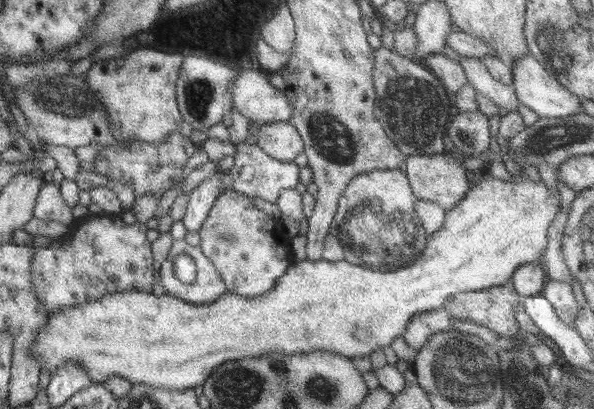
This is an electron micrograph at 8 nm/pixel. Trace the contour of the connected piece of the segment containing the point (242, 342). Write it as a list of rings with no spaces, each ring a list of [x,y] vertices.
[[[486,172],[485,176],[470,188],[464,199],[455,208],[445,213],[443,227],[437,229],[435,233],[430,234],[428,244],[425,245],[421,256],[417,257],[411,265],[407,265],[403,269],[379,271],[366,268],[365,266],[355,265],[345,259],[338,262],[330,262],[323,259],[309,261],[306,259],[294,262],[288,268],[288,271],[284,273],[284,276],[277,280],[276,287],[271,292],[263,293],[263,295],[257,297],[243,297],[227,291],[219,296],[215,302],[205,305],[189,304],[188,302],[182,301],[181,298],[176,298],[166,293],[157,295],[153,291],[151,293],[145,293],[133,289],[110,293],[109,295],[97,298],[96,301],[87,301],[84,305],[63,309],[63,311],[59,311],[57,314],[50,315],[48,324],[43,329],[40,329],[39,337],[36,337],[35,344],[32,345],[32,353],[40,360],[39,365],[41,365],[41,368],[44,366],[51,374],[57,369],[65,368],[70,363],[76,363],[77,366],[83,366],[87,370],[89,377],[93,379],[93,383],[103,384],[113,377],[121,377],[122,379],[131,381],[133,384],[175,390],[187,390],[203,386],[208,381],[214,369],[220,367],[225,362],[248,359],[249,357],[261,357],[265,353],[282,352],[285,355],[295,355],[327,351],[348,358],[349,360],[355,356],[369,356],[372,352],[383,350],[385,346],[389,346],[395,338],[403,336],[414,316],[443,308],[451,296],[456,296],[459,293],[478,292],[489,287],[505,285],[507,281],[512,279],[512,274],[521,266],[529,263],[538,263],[548,245],[549,227],[551,227],[551,223],[553,223],[557,213],[559,213],[559,192],[558,190],[549,188],[543,180],[534,181],[531,177],[523,174],[521,175],[521,179],[516,183],[495,179],[490,173]]]

